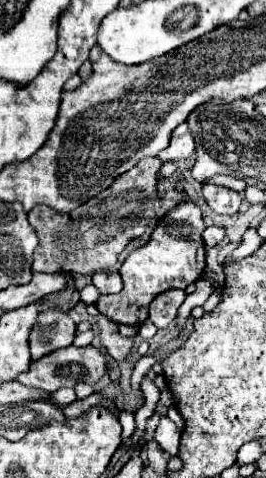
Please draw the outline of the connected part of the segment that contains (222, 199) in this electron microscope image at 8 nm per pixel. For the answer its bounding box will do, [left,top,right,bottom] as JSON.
[203,184,241,214]

